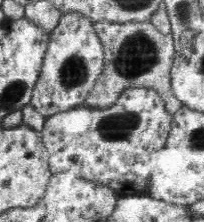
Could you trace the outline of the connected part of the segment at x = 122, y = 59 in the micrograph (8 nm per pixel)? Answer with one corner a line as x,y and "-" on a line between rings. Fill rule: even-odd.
150,21
99,22
94,24
93,29
104,48
105,69
90,91
86,106
94,110
111,107
123,91
132,87
153,88
164,99
165,107
172,114
184,106
172,90
172,67
176,58
172,34
161,33

